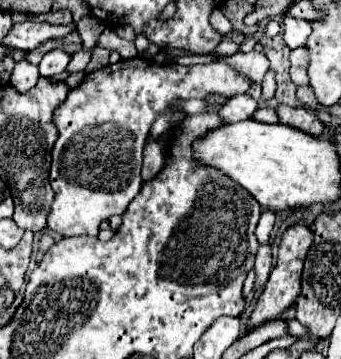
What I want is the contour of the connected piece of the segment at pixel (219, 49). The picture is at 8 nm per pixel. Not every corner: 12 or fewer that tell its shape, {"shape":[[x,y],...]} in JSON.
{"shape":[[223,39],[215,48],[218,56],[237,53],[239,44]]}

